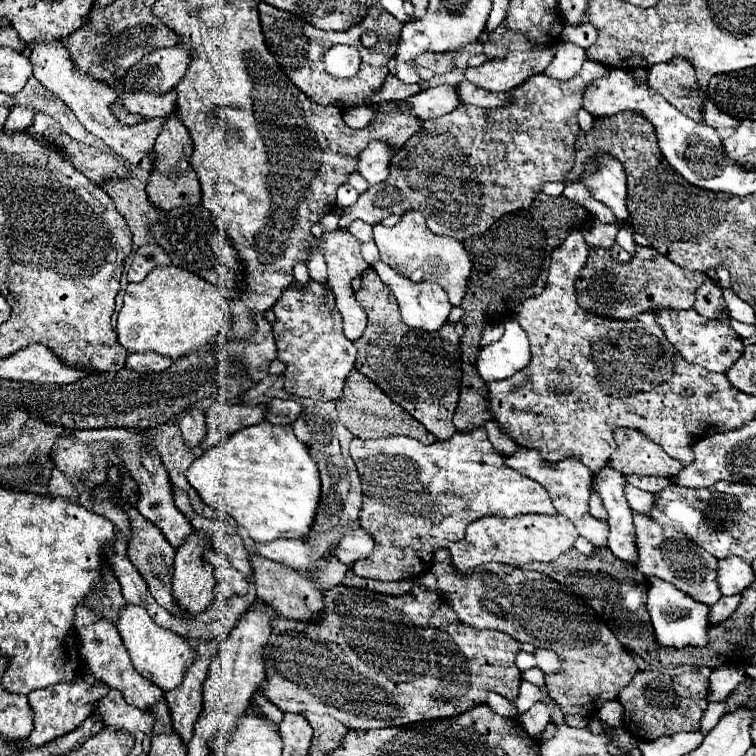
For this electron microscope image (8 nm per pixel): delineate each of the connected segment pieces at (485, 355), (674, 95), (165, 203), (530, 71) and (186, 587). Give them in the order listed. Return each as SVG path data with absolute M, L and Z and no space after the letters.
M507 320L505 334L497 342L481 348L477 370L485 382L505 380L523 370L529 360L531 352L525 330L515 320Z
M675 58L673 62L651 66L647 80L651 90L657 90L679 112L697 122L703 122L701 102L705 102L705 98L701 96L701 92L697 92L695 70L693 66L689 66L689 62L683 62L683 58Z
M171 114L167 118L165 130L159 134L153 152L155 152L155 162L153 162L153 170L149 172L149 182L147 182L147 198L149 202L163 210L169 212L177 206L195 206L201 202L201 190L199 190L199 180L195 176L195 172L191 170L190 158L193 150L193 142L191 136L187 132L187 128L179 122L179 118L175 114Z
M533 46L525 52L511 52L501 60L489 60L477 68L467 68L465 76L469 82L497 92L509 92L521 86L527 78L545 72L553 60L555 46Z
M195 532L193 536L187 538L187 542L181 548L177 548L177 554L175 554L175 572L173 572L171 592L173 592L173 598L177 600L177 606L190 618L204 612L214 599L216 580L213 576L213 568L201 558L201 554L209 548L209 542L211 540L203 532Z

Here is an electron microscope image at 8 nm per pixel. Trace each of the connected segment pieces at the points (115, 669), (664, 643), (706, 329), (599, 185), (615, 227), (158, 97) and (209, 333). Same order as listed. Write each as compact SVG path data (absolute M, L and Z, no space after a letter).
M101 618L99 622L81 628L77 632L77 638L79 638L79 648L77 650L79 650L81 658L83 658L83 662L95 674L95 678L99 678L107 686L119 690L129 704L147 710L147 708L151 708L165 694L159 686L153 686L153 682L149 682L147 678L143 678L141 674L137 674L137 670L133 668L133 664L129 660L129 654L127 654L123 642L121 642L121 636L117 634L117 630L115 630L115 626L113 626L111 620Z
M649 578L647 590L647 612L653 626L653 638L661 648L685 648L685 646L705 646L705 626L709 606L695 602L677 590L673 584L661 578Z
M693 308L689 310L655 310L655 322L663 330L665 338L675 346L675 350L691 364L703 366L709 372L725 372L729 370L735 360L743 354L743 342L735 334L729 322L723 320L709 320L695 312Z
M609 156L599 158L597 172L581 178L581 184L585 184L591 190L595 200L599 200L607 208L611 208L611 212L615 214L615 218L619 222L629 224L629 212L625 206L625 198L627 198L625 182L627 182L627 178L625 178L625 172L621 170L621 164L613 162L613 158L609 158Z
M595 220L589 230L583 230L583 236L591 248L609 250L615 244L615 236L617 236L619 228L621 228L619 224L601 224Z
M123 78L117 82L117 94L123 104L123 108L129 114L141 114L141 116L169 116L175 110L177 92L169 90L165 94L151 94L141 90L127 90L121 86Z
M157 266L139 284L127 284L123 308L117 318L117 338L127 352L157 352L171 360L203 348L213 336L231 328L225 290L177 268Z

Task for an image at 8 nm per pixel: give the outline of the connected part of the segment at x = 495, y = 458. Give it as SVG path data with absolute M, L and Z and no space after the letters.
M485 428L471 432L457 432L449 440L437 440L425 446L407 436L391 436L379 440L355 438L349 446L351 458L359 470L363 482L363 510L359 514L359 526L373 534L375 550L371 558L353 564L353 572L361 578L373 580L411 580L429 572L433 554L447 548L449 542L457 542L465 536L471 522L483 516L517 516L517 514L557 514L549 494L539 482L533 482L515 470L509 470L503 456L495 454L491 442L485 436Z

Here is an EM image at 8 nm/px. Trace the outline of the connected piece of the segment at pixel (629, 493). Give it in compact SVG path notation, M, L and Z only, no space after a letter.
M625 484L625 498L635 514L649 514L649 510L653 508L653 494L637 490L635 486Z

